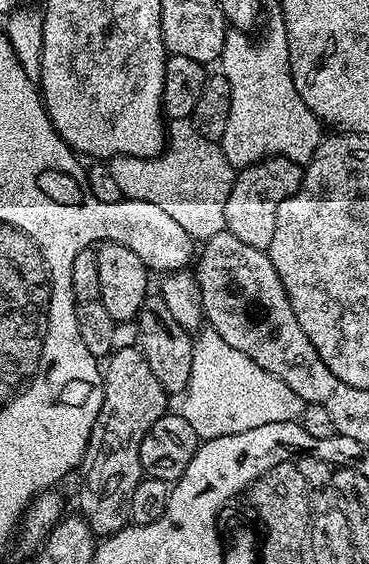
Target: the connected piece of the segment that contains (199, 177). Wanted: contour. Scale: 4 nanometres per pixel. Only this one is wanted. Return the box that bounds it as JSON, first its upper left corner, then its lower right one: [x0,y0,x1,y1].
[108,119,235,238]

